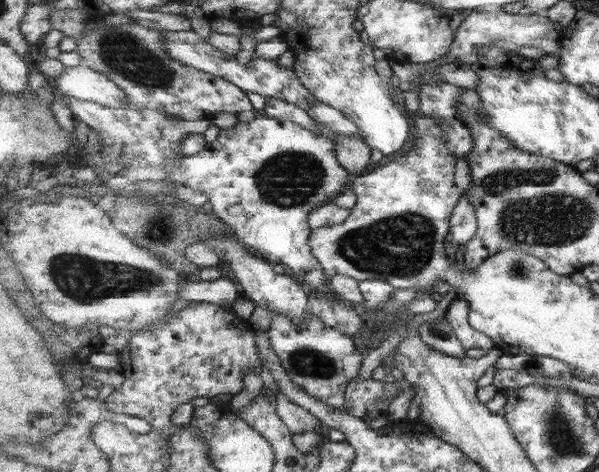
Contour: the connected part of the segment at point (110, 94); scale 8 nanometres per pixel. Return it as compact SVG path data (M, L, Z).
M66 67L64 72L57 78L51 79L55 92L63 96L76 98L83 101L92 101L110 108L125 108L128 99L123 89L117 87L116 83L106 75L89 67Z

